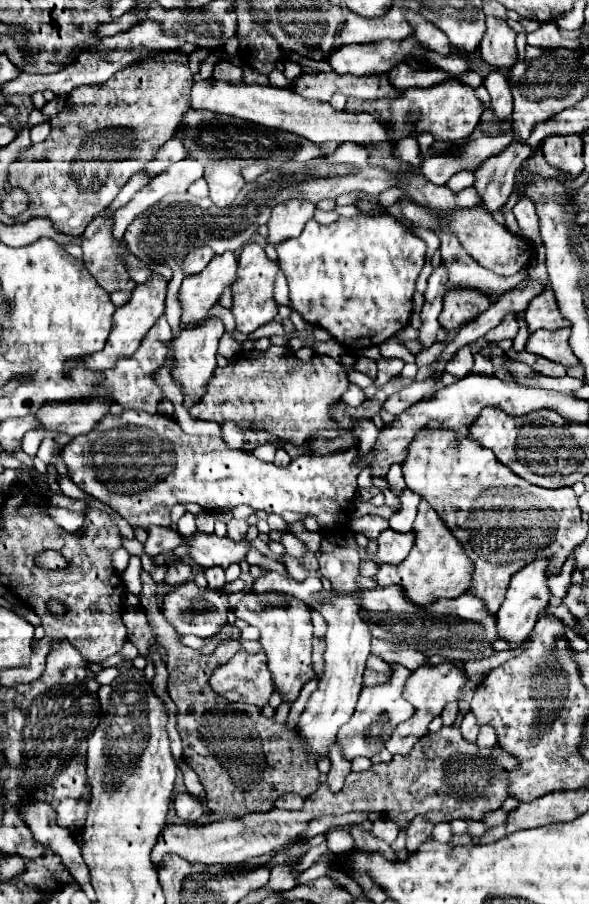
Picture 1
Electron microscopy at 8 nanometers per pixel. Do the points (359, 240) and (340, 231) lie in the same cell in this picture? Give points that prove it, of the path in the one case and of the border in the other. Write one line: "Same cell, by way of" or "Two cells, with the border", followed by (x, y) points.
Same cell, by way of (348, 241)

